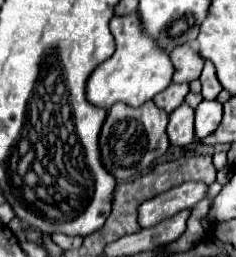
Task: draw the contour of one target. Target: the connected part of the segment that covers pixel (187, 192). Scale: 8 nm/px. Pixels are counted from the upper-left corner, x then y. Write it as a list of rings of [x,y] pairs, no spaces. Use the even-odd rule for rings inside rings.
[[[185,183],[167,193],[161,193],[139,207],[139,225],[151,227],[161,223],[161,219],[173,217],[181,209],[191,209],[197,201],[203,199],[207,185],[203,183]]]

